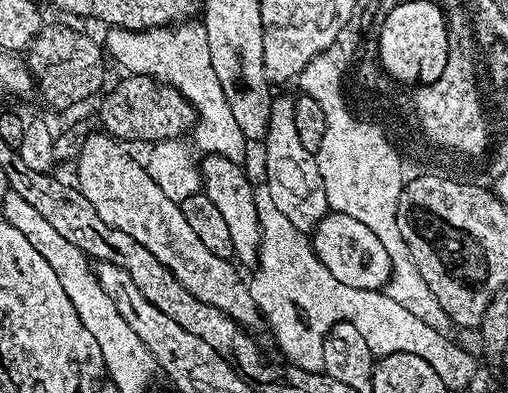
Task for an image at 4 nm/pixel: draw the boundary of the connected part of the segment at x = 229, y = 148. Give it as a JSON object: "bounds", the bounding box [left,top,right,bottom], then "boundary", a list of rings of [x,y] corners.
{"bounds":[102,22,246,162],"boundary":[[[184,22],[179,26],[151,28],[148,32],[108,28],[106,34],[108,37],[102,40],[103,47],[111,59],[113,56],[125,68],[125,73],[151,76],[161,84],[177,88],[192,103],[198,117],[194,125],[194,137],[201,153],[225,156],[235,162],[243,161],[246,139],[230,112],[222,85],[214,74],[203,23]]]}

